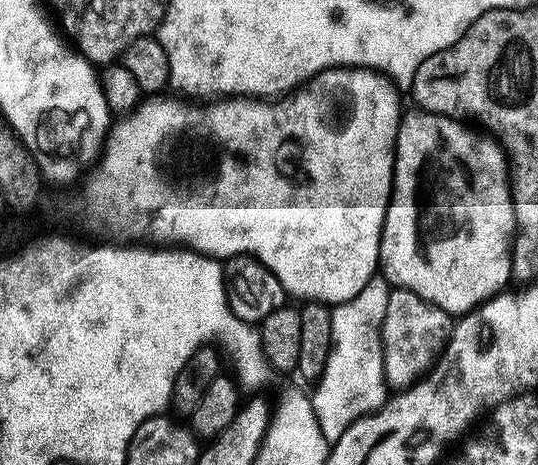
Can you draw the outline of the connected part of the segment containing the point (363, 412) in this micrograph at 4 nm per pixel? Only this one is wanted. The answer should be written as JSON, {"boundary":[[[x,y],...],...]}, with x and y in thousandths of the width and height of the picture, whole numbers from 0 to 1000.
{"boundary":[[[691,596],[669,628],[662,628],[662,637],[654,637],[654,645],[626,652],[613,669],[613,763],[587,824],[591,841],[580,847],[584,892],[608,953],[628,951],[649,916],[667,899],[693,890],[721,860],[717,813],[710,806],[710,699],[714,671],[721,671],[727,622],[716,596]]]}

